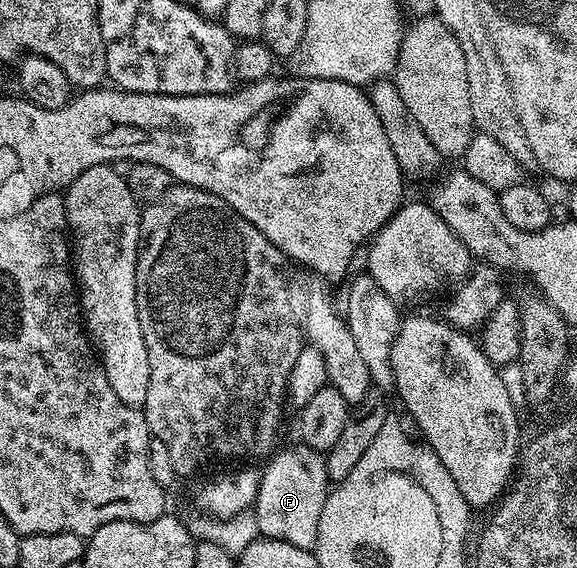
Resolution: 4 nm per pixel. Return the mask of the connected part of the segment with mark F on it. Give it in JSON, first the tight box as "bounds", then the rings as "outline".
{"bounds":[252,444,332,551],"outline":[[[295,444],[287,450],[279,449],[263,466],[266,467],[261,467],[262,479],[252,507],[259,535],[272,540],[284,540],[284,544],[296,544],[296,548],[313,551],[316,544],[316,531],[320,528],[320,512],[324,512],[324,500],[332,489],[330,477],[326,474],[325,457],[319,451]]]}

